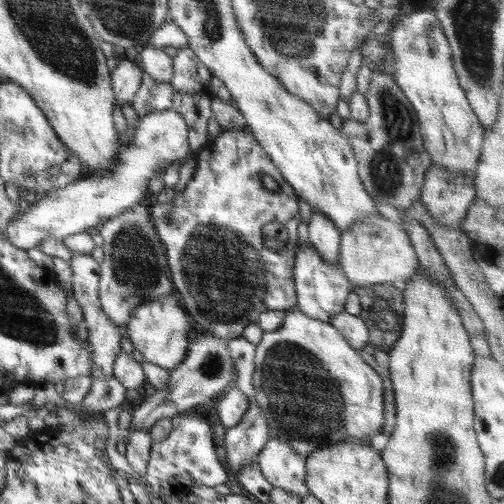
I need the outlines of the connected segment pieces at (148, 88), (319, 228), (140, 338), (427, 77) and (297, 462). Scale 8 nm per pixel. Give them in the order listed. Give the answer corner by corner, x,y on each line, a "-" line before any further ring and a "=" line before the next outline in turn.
144,72
141,86
132,102
138,116
149,112
162,112
172,107
173,89
171,83
158,82
=
313,210
307,223
311,245
328,264
339,265
341,232
334,223
318,210
=
175,293
136,306
132,317
129,318
127,338
133,344
133,349
142,354
142,358
152,365
172,371
179,366
187,356
190,344
190,322
182,303
=
435,10
402,14
395,19
389,35
392,60
389,73
416,111
424,150
430,155
431,164
439,164
457,176
475,175
486,130
473,113
464,90
459,85
451,46
=
269,439
258,454
257,462
264,478
273,487
291,492
302,500
310,493
305,481
305,459
288,442

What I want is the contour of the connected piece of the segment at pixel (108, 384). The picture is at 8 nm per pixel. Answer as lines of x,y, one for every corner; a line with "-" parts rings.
114,376
91,381
91,391
82,399
78,409
83,414
93,414
125,405
127,390

